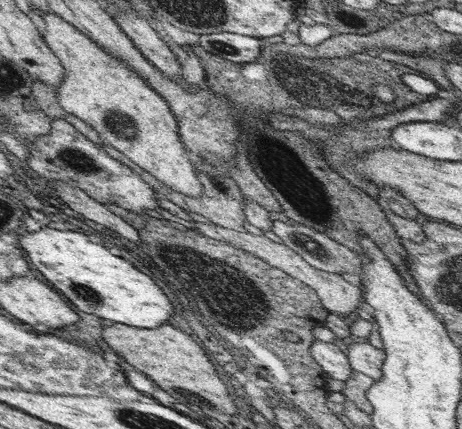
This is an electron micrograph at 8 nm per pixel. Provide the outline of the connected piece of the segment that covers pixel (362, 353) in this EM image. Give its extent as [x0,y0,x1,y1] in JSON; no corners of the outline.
[347,343,385,381]

